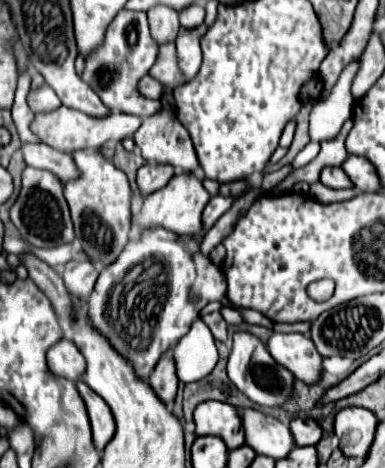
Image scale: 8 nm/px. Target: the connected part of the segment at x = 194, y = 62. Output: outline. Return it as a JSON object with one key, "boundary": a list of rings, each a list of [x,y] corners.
{"boundary":[[[198,25],[194,29],[181,27],[179,35],[175,41],[176,45],[176,63],[178,69],[188,83],[198,75],[200,65],[202,65],[202,51],[200,51],[200,37],[206,33],[206,25]]]}

